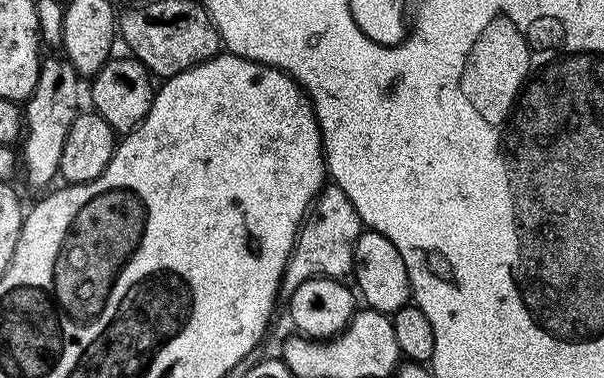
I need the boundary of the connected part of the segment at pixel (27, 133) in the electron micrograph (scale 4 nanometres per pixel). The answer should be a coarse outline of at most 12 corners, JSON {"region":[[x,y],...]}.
{"region":[[50,53],[24,103],[20,167],[49,188],[80,113],[78,71]]}

